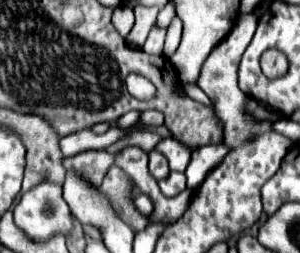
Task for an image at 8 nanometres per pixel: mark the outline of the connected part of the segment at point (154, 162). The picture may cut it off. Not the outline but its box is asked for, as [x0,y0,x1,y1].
[149,150,169,180]

